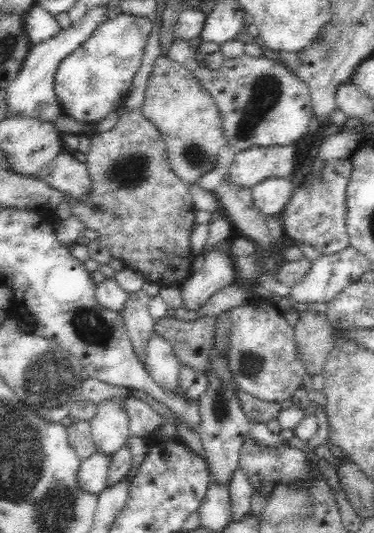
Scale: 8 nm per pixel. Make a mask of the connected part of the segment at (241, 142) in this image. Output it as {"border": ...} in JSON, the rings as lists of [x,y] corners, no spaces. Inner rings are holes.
{"border":[[[173,39],[165,56],[183,64],[201,82],[217,106],[229,149],[235,153],[255,146],[296,144],[309,131],[313,115],[307,84],[295,73],[265,56],[242,54],[225,58],[217,69],[201,66],[188,41]]]}

